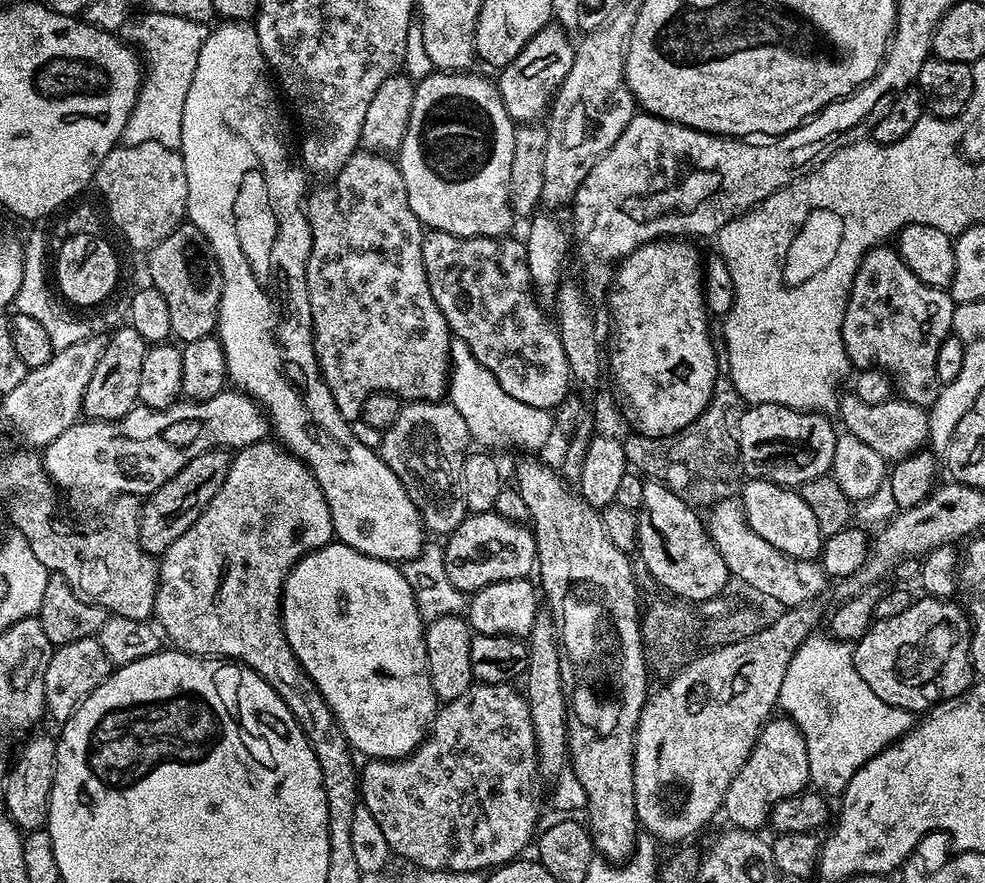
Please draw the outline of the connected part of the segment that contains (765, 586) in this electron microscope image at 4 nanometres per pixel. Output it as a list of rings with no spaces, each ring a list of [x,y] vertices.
[[[739,499],[720,500],[712,505],[706,516],[706,529],[709,539],[722,554],[729,573],[744,584],[757,588],[764,596],[784,604],[785,609],[799,604],[810,604],[819,601],[820,595],[827,590],[830,577],[824,573],[824,567],[816,560],[799,560],[774,550],[766,538],[758,538],[744,517],[744,506]]]

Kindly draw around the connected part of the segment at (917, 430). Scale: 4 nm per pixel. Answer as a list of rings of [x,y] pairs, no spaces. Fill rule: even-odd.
[[[854,394],[841,395],[838,400],[838,417],[844,423],[843,431],[854,438],[862,438],[866,446],[874,446],[885,462],[904,460],[921,451],[929,443],[929,409],[903,398],[893,398],[881,404],[867,404]]]

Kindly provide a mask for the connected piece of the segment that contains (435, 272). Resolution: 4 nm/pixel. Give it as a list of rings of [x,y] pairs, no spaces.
[[[428,230],[422,242],[422,262],[430,282],[430,294],[434,294],[434,302],[438,302],[438,310],[442,310],[453,337],[470,346],[474,358],[498,378],[498,386],[502,386],[510,398],[518,398],[518,402],[526,402],[526,406],[555,410],[570,394],[568,384],[573,383],[572,371],[566,362],[566,350],[562,350],[553,317],[544,316],[545,309],[533,289],[530,270],[526,266],[524,240],[514,237],[509,234],[499,238],[464,238]]]

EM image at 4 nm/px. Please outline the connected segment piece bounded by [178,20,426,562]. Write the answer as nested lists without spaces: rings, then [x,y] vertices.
[[[229,20],[227,22],[220,22],[220,25],[217,28],[213,27],[209,31],[206,42],[202,42],[202,54],[198,54],[198,66],[194,70],[194,78],[190,82],[190,90],[186,94],[186,106],[182,106],[182,142],[178,149],[180,157],[184,160],[184,165],[186,166],[186,190],[188,191],[188,211],[186,213],[187,223],[198,226],[198,230],[202,230],[202,234],[210,242],[210,246],[214,250],[216,255],[216,261],[220,267],[220,273],[222,274],[222,298],[220,299],[220,319],[218,321],[218,335],[220,338],[220,345],[224,348],[224,353],[226,354],[226,370],[228,371],[228,379],[239,391],[243,392],[245,397],[257,400],[259,407],[263,409],[266,413],[266,419],[270,425],[271,431],[276,432],[275,439],[279,441],[281,445],[287,451],[291,452],[293,456],[298,457],[302,463],[305,464],[314,474],[314,478],[318,482],[318,486],[322,490],[322,494],[326,498],[326,506],[330,506],[330,518],[332,519],[332,531],[334,533],[335,539],[339,543],[350,546],[354,550],[358,550],[362,554],[366,554],[370,558],[378,558],[379,560],[387,560],[389,562],[403,562],[405,560],[413,560],[418,553],[423,552],[424,546],[426,543],[426,529],[424,524],[420,520],[420,515],[418,510],[414,506],[414,502],[410,502],[410,494],[406,494],[406,486],[402,486],[402,482],[398,478],[398,474],[394,474],[394,470],[390,470],[390,466],[387,462],[384,461],[383,456],[380,455],[379,451],[375,447],[367,448],[362,441],[356,437],[356,432],[351,423],[342,418],[342,414],[338,410],[338,406],[334,402],[334,398],[330,394],[330,390],[326,386],[324,381],[324,375],[320,373],[320,363],[316,357],[316,351],[314,350],[314,342],[312,341],[312,315],[310,314],[310,294],[308,293],[308,283],[306,282],[306,270],[308,269],[308,259],[310,258],[310,250],[312,249],[312,231],[308,225],[308,217],[306,215],[305,200],[306,200],[306,188],[304,192],[304,180],[306,181],[306,173],[299,163],[294,159],[294,152],[288,149],[288,120],[284,117],[284,108],[285,105],[282,103],[280,105],[281,97],[278,95],[277,85],[274,83],[273,77],[270,75],[270,69],[268,63],[264,60],[264,55],[262,54],[262,46],[258,42],[258,34],[256,33],[255,23],[245,22],[242,20]]]

